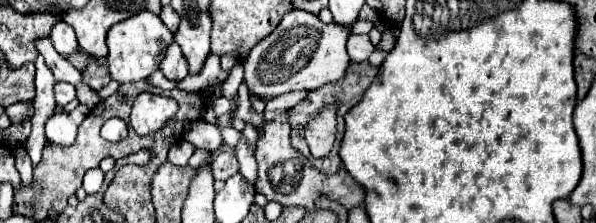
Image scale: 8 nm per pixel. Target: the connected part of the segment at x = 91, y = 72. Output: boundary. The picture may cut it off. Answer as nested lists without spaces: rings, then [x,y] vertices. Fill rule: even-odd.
[[[89,61],[89,65],[83,71],[83,81],[93,89],[99,91],[101,87],[105,87],[111,79],[109,79],[109,71],[105,65],[99,65],[95,61]]]

